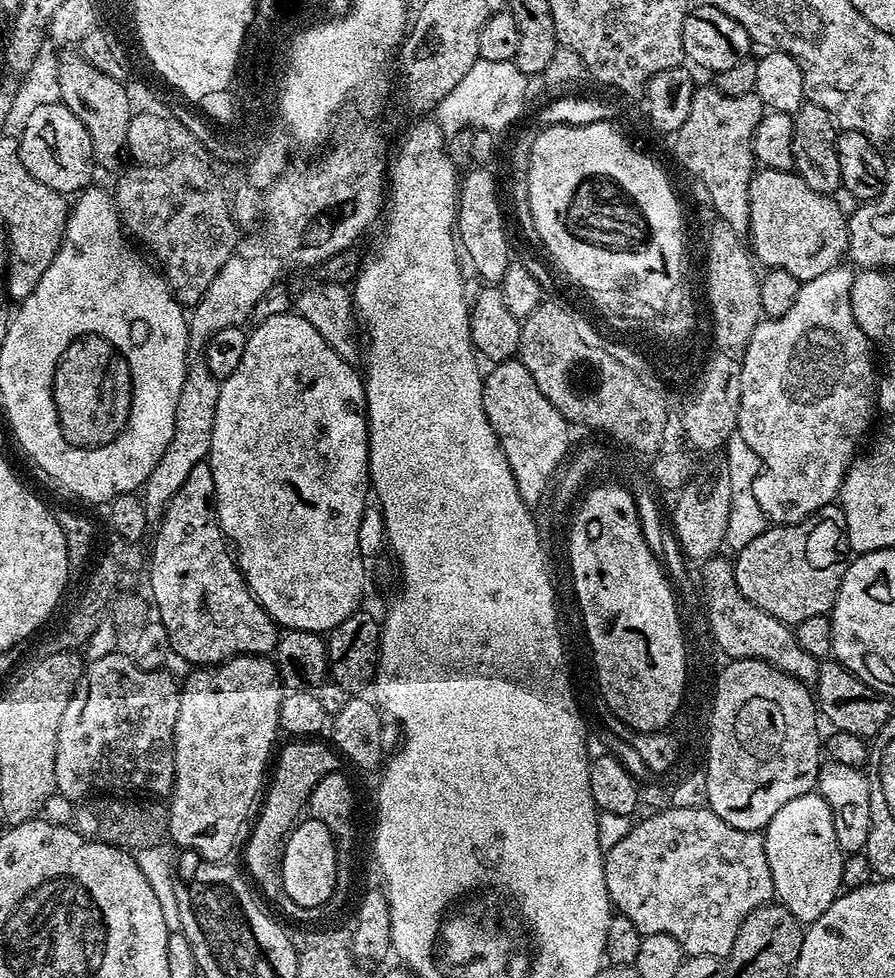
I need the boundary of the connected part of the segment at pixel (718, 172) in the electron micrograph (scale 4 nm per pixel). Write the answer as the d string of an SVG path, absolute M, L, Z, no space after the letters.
M700 86L694 94L694 106L690 106L686 122L682 122L674 134L677 162L686 171L700 175L712 199L715 215L741 234L747 233L750 222L750 182L754 175L752 139L765 111L755 91L727 96L714 86Z

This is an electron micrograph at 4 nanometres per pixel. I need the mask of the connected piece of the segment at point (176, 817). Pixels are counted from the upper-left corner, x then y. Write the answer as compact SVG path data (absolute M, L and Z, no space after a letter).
M264 654L233 656L221 664L197 667L189 674L188 681L183 681L172 751L176 779L170 793L172 801L168 800L166 804L169 812L168 835L177 849L195 852L202 860L224 862L231 857L228 855L235 850L236 843L238 848L249 827L254 805L266 784L266 773L277 747L280 707L285 691L275 659Z

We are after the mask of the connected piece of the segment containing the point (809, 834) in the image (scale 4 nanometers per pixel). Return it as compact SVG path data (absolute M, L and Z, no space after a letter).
M810 791L805 796L794 798L774 814L767 828L762 832L766 862L770 862L770 874L774 882L774 896L779 903L794 914L800 923L807 926L813 924L836 901L842 891L842 866L845 853L838 846L838 838L834 834L834 818L830 814L830 806L815 791Z

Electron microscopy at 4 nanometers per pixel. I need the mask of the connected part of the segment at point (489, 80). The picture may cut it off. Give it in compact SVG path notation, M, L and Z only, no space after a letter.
M479 58L469 73L434 109L434 118L446 136L464 128L503 133L522 114L528 96L529 77L518 70L515 61L489 62Z

